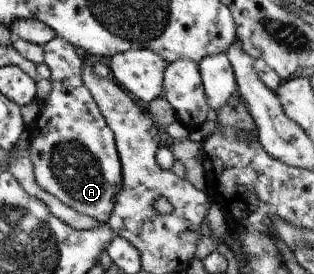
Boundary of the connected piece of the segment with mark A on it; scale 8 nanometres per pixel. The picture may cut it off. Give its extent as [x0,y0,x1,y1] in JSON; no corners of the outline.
[28,37,123,223]

